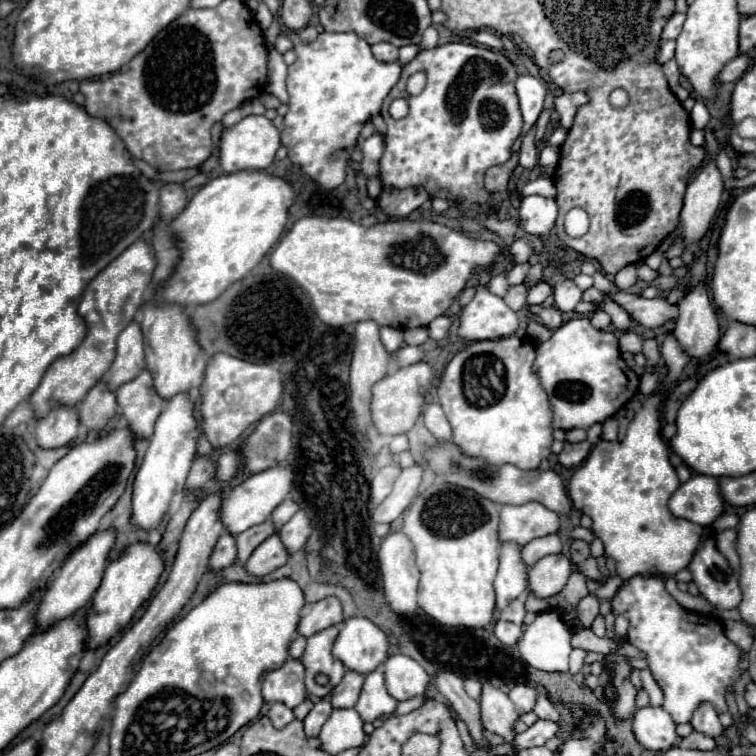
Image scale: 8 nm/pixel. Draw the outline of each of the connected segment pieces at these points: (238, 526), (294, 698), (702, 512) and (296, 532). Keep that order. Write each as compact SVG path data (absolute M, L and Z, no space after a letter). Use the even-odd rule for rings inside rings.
M273 466L269 470L263 470L261 474L253 474L247 480L243 480L239 486L231 488L231 492L223 498L223 508L221 508L221 520L231 534L241 534L243 530L265 522L273 510L285 500L293 486L293 470L295 466Z
M289 658L281 668L265 674L263 678L265 702L281 702L289 708L299 706L307 698L303 678L305 678L305 666L301 666L301 660Z
M695 474L669 500L669 510L685 520L711 526L723 512L723 498L713 476Z
M299 510L281 530L279 530L279 536L285 544L285 548L289 550L289 554L301 550L309 538L309 530L313 530L311 522L309 522L309 516L305 514L305 510Z

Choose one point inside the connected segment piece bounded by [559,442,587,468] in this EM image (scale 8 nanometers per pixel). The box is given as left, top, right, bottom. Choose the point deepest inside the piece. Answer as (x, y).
(567, 458)

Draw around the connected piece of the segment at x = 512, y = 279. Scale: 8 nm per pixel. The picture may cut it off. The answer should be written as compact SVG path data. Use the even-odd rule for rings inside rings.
M515 264L515 266L507 272L507 282L509 282L509 286L523 284L527 270L529 270L529 264Z

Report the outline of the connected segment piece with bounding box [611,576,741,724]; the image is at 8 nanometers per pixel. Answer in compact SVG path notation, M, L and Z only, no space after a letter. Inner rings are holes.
M633 576L615 594L615 614L629 618L627 638L633 646L647 654L649 670L655 682L665 694L663 708L673 716L677 724L689 722L693 710L701 702L711 702L719 712L727 710L725 692L737 680L739 648L725 636L719 620L705 620L679 606L665 590L663 578L657 576Z

